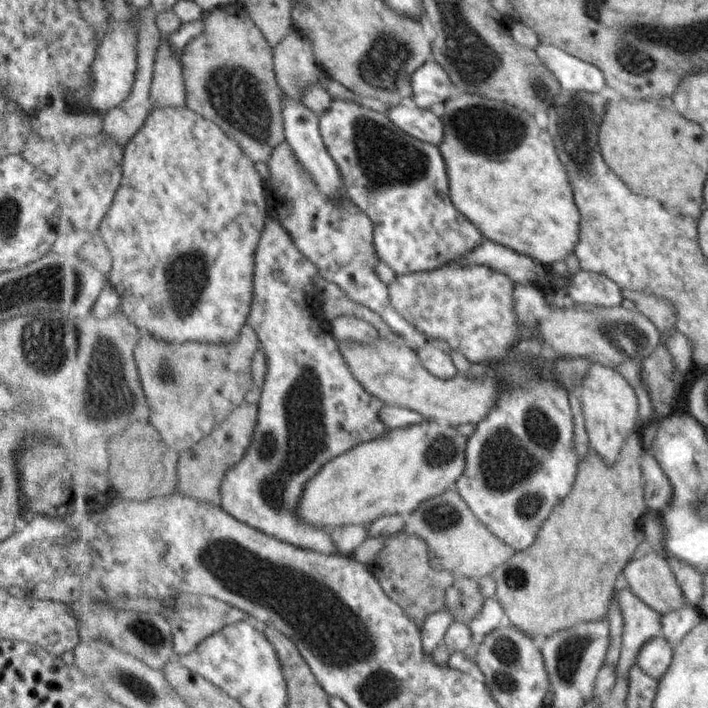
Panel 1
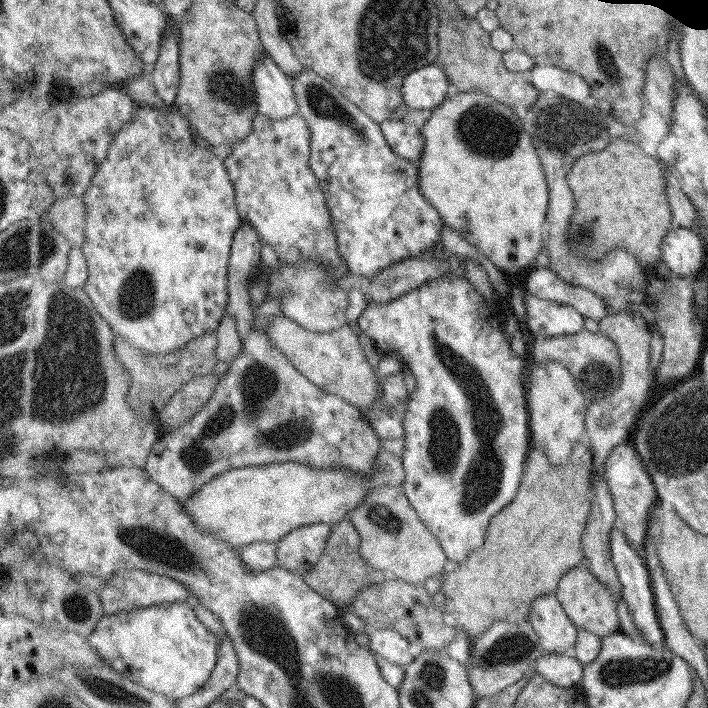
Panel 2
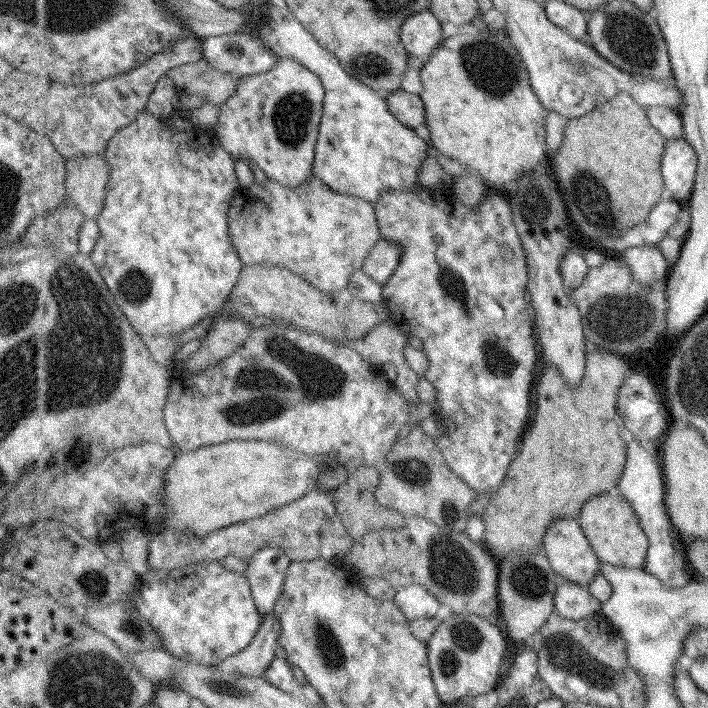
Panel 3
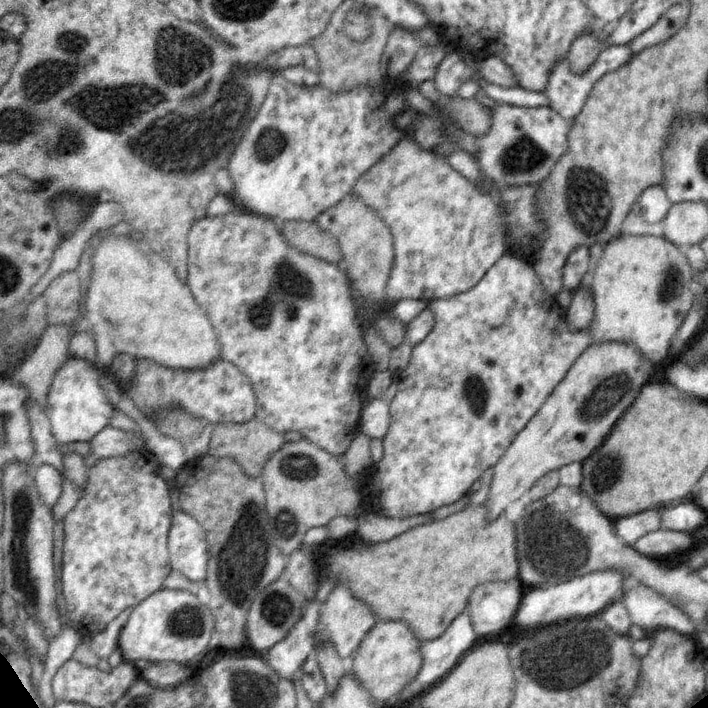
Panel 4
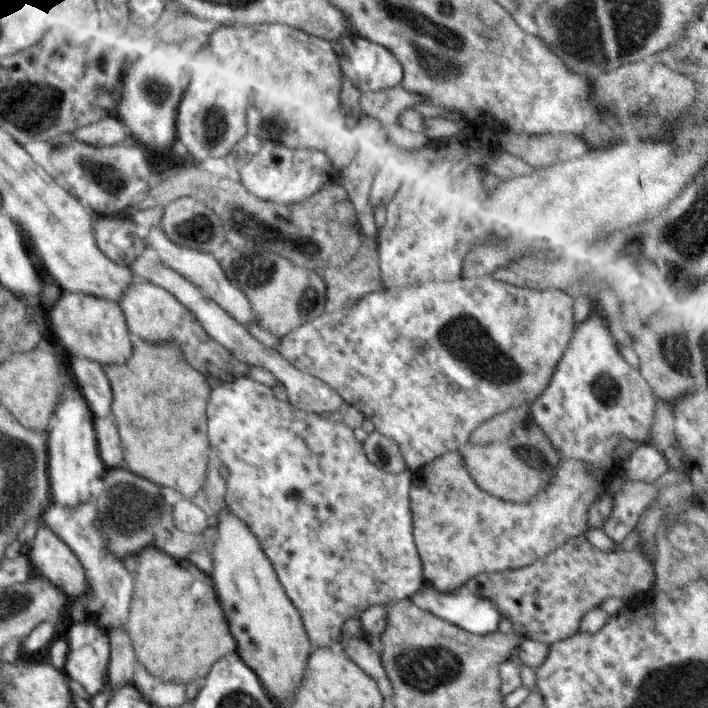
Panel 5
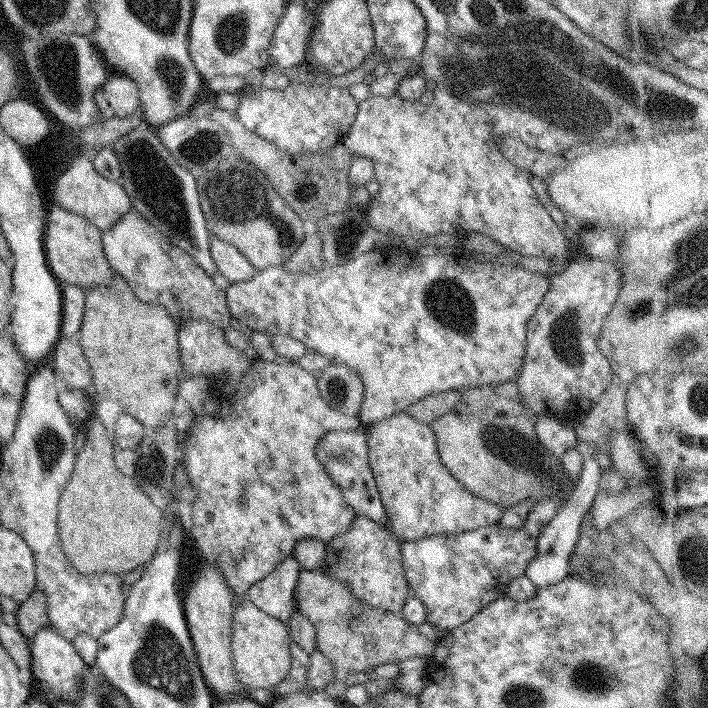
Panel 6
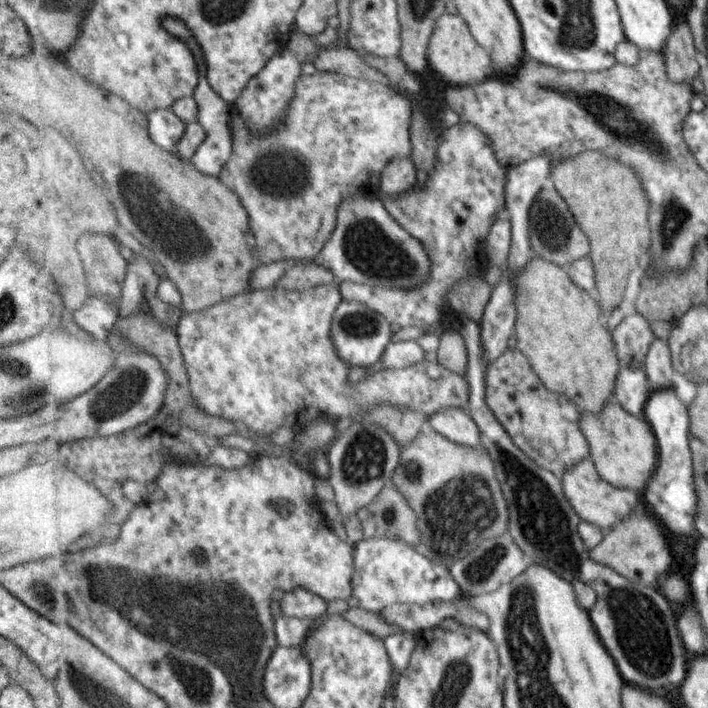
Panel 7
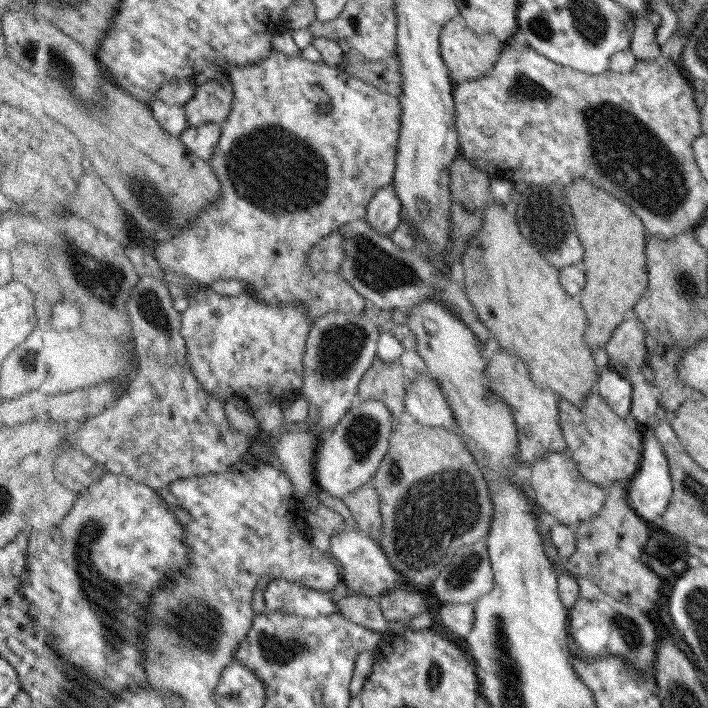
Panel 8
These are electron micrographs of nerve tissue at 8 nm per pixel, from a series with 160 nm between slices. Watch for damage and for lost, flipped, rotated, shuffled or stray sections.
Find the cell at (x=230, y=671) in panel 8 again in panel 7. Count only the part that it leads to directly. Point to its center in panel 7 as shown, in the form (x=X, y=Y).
(x=289, y=681)

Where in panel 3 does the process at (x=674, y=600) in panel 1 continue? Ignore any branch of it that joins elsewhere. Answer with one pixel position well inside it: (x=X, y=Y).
(x=612, y=524)

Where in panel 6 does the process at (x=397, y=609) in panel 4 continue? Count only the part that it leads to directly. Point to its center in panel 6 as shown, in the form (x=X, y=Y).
(x=131, y=349)

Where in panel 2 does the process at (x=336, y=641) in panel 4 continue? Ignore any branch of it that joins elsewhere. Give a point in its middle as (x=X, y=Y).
(x=559, y=634)

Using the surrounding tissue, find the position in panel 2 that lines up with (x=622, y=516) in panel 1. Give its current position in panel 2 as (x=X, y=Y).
(x=559, y=544)

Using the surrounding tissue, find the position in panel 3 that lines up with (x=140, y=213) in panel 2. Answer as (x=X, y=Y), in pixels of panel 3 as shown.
(x=145, y=183)

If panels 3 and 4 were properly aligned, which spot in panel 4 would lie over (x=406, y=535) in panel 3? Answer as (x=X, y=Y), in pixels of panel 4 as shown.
(x=240, y=504)

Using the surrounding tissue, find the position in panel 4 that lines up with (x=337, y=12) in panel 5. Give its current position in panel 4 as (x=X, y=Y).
(x=17, y=537)

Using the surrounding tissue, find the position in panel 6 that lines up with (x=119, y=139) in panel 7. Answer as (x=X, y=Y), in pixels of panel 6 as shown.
(x=596, y=555)

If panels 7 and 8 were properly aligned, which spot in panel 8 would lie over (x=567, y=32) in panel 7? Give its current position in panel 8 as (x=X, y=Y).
(x=571, y=43)

